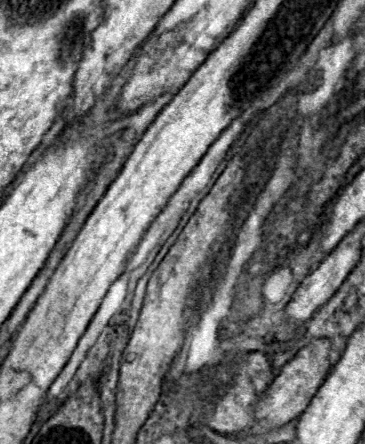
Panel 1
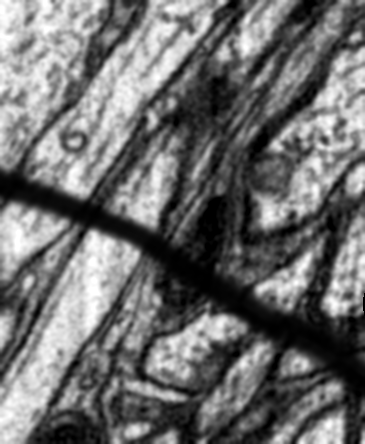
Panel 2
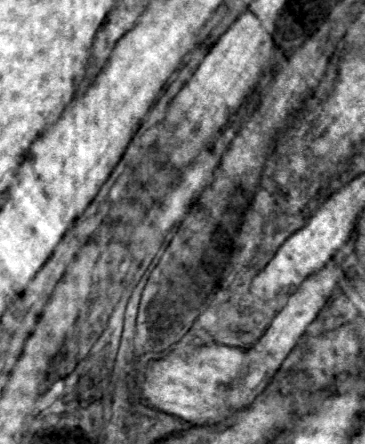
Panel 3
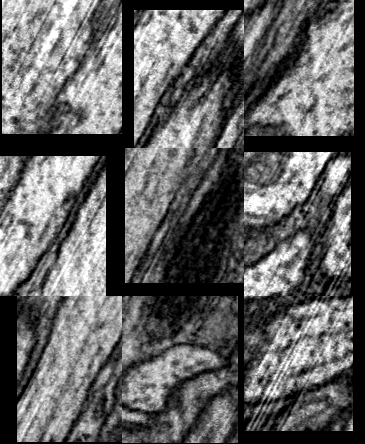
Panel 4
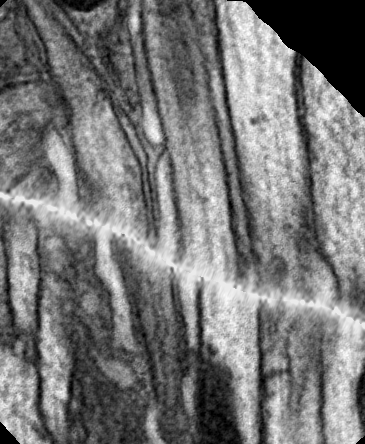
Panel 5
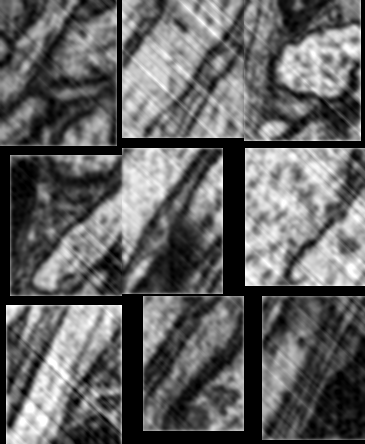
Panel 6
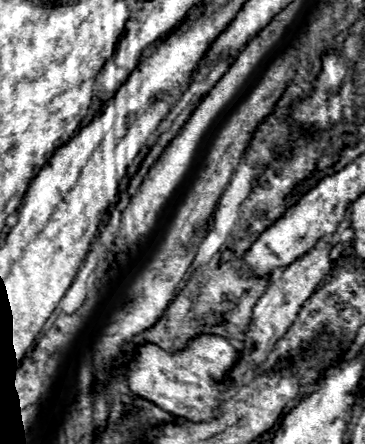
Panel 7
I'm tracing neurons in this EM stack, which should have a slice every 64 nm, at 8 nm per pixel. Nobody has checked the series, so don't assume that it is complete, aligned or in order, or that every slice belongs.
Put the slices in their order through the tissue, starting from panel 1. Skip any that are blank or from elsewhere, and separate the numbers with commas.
1, 5, 7, 3, 6, 2, 4

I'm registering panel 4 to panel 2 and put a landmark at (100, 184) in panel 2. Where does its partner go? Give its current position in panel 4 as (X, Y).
(91, 178)

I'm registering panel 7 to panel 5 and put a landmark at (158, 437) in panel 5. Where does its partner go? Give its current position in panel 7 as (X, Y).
(304, 68)

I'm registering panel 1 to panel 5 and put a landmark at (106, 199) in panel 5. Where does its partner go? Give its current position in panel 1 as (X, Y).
(195, 276)

